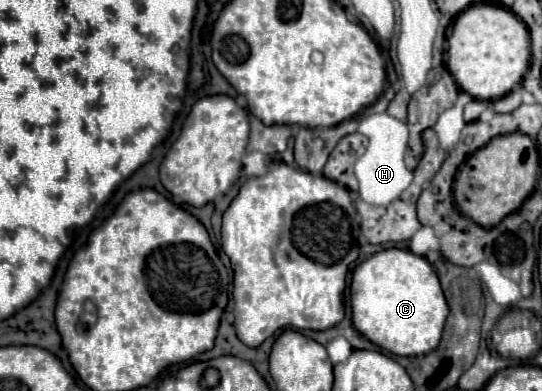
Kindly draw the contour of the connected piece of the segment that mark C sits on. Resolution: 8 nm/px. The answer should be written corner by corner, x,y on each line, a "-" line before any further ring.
389,248
365,260
351,278
353,326
375,346
397,356
429,354
439,346
449,314
439,278
431,264
409,250

